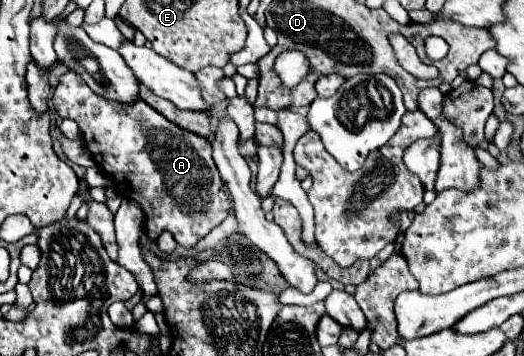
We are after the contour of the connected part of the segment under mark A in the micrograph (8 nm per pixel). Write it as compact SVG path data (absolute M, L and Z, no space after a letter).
M70 70L60 77L58 87L52 95L52 103L62 119L72 119L80 125L86 147L90 149L102 171L110 179L114 179L114 189L122 197L136 201L144 209L148 237L156 239L164 229L168 229L182 247L190 249L202 237L206 237L216 225L220 225L228 215L230 197L222 187L218 171L214 169L210 139L174 125L142 99L134 103L108 101L96 95L80 75Z

